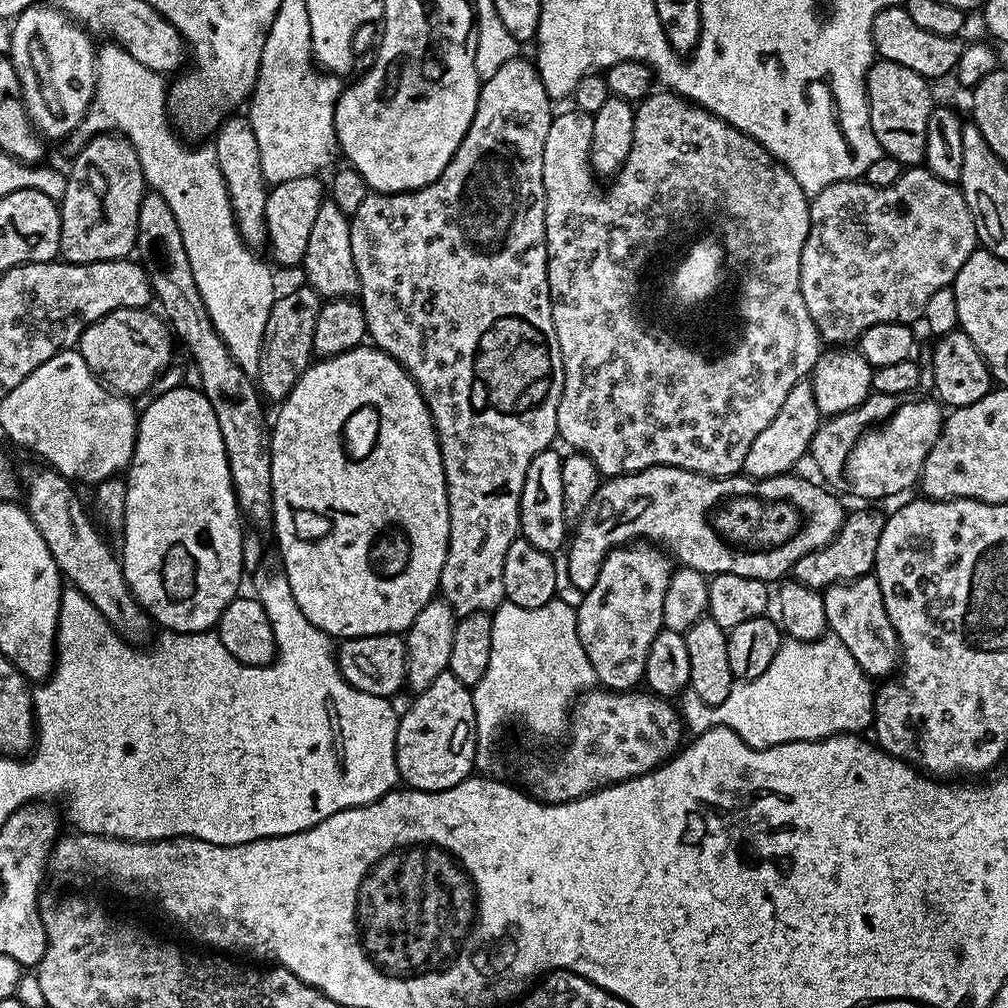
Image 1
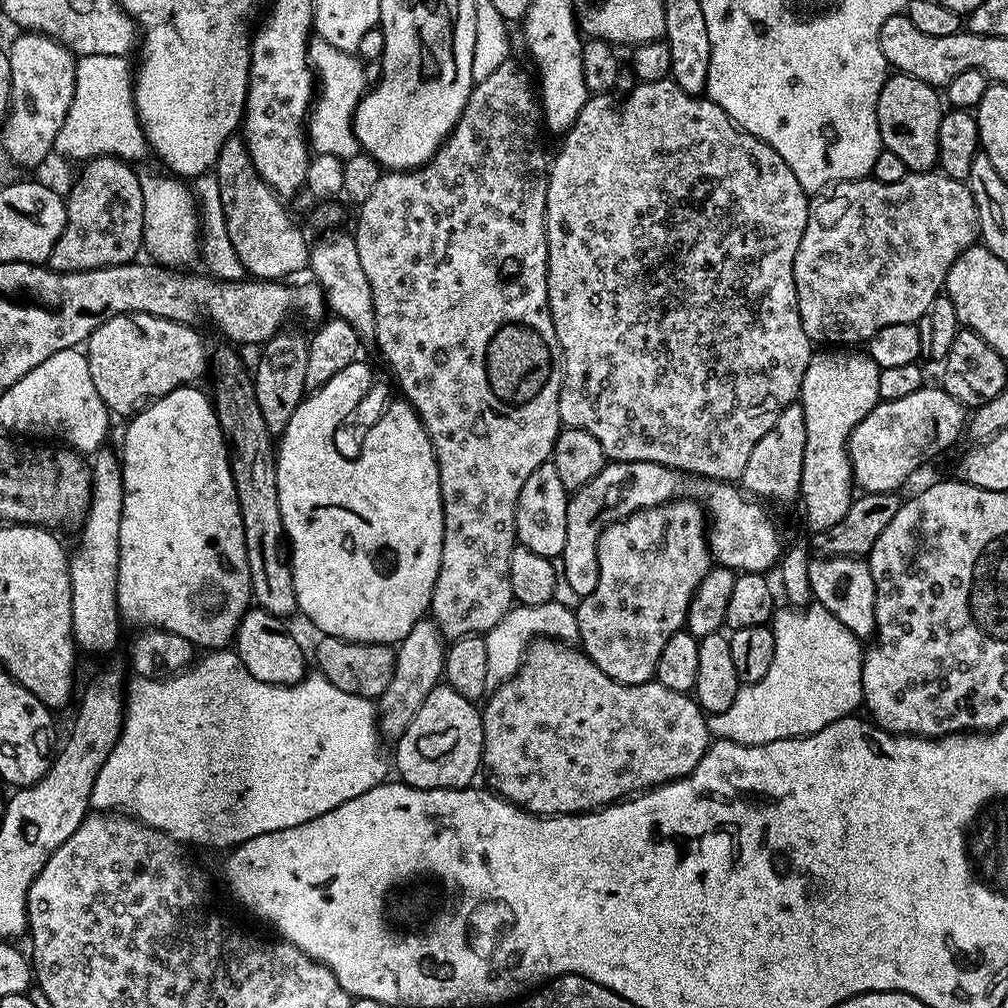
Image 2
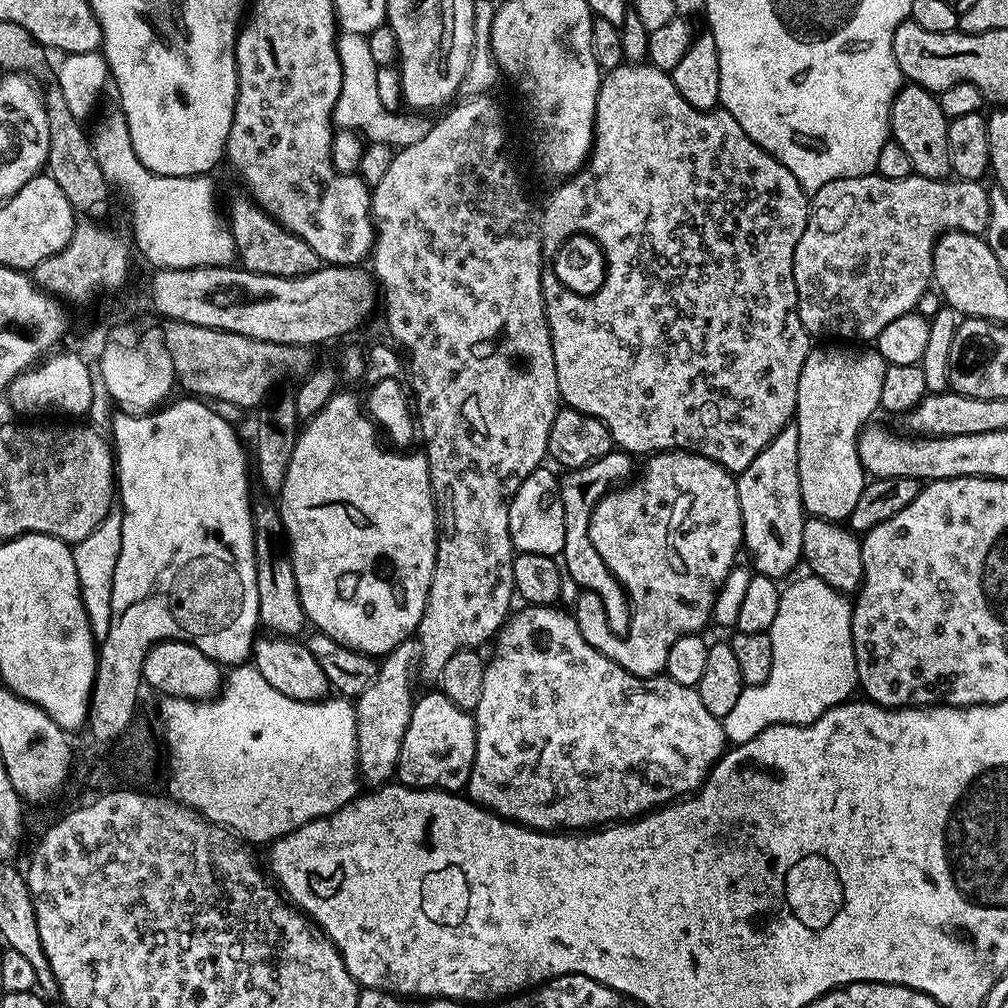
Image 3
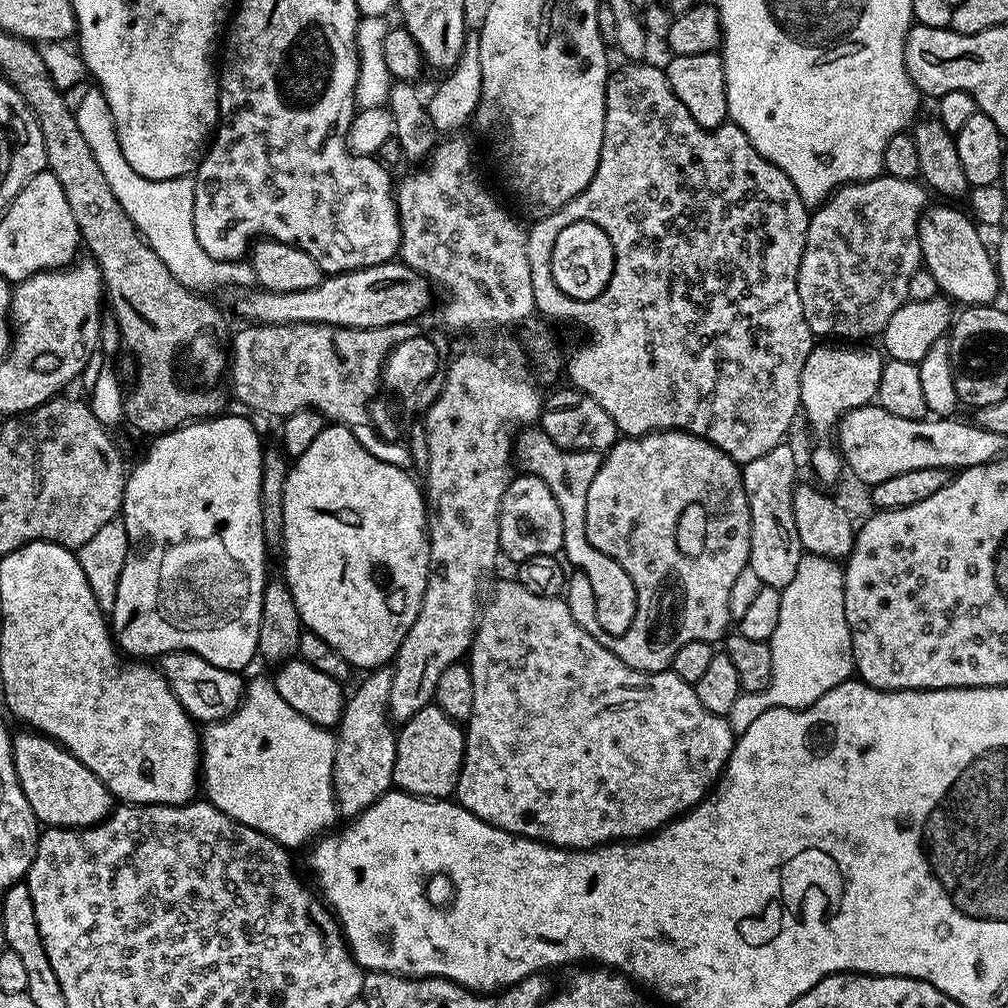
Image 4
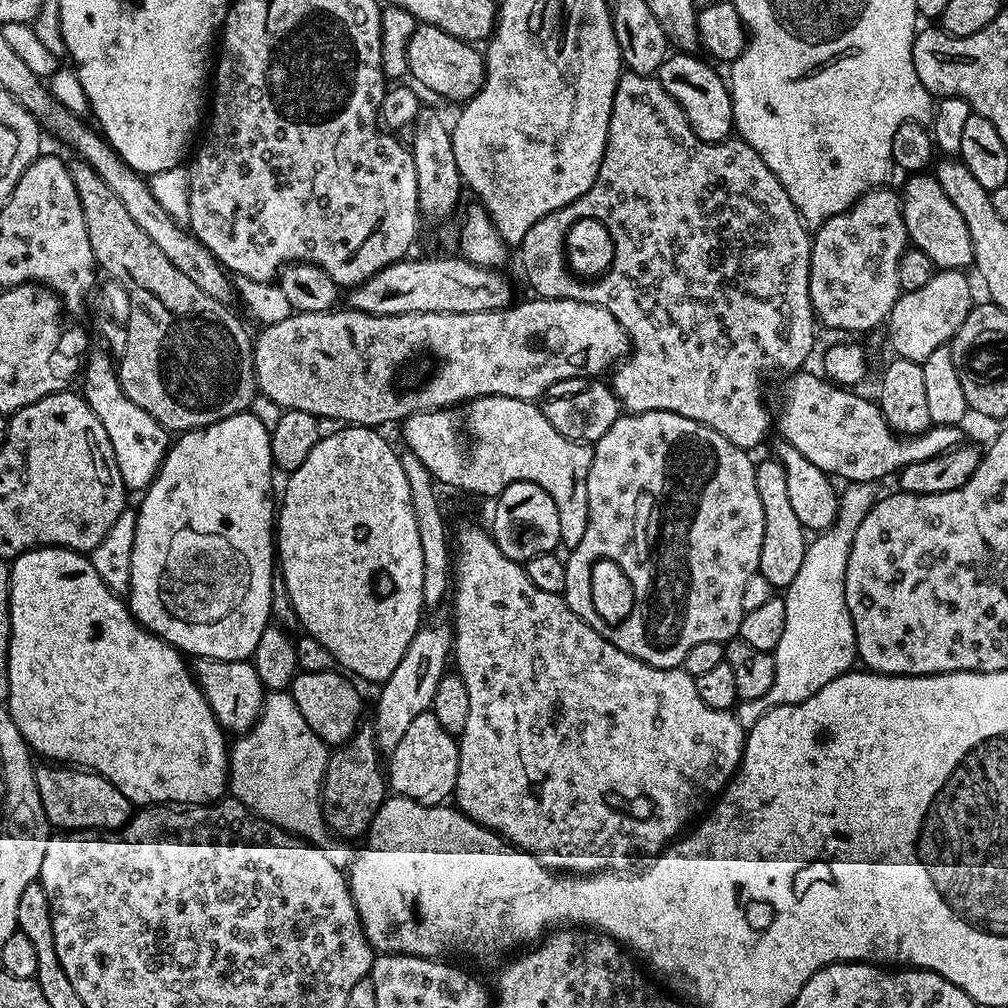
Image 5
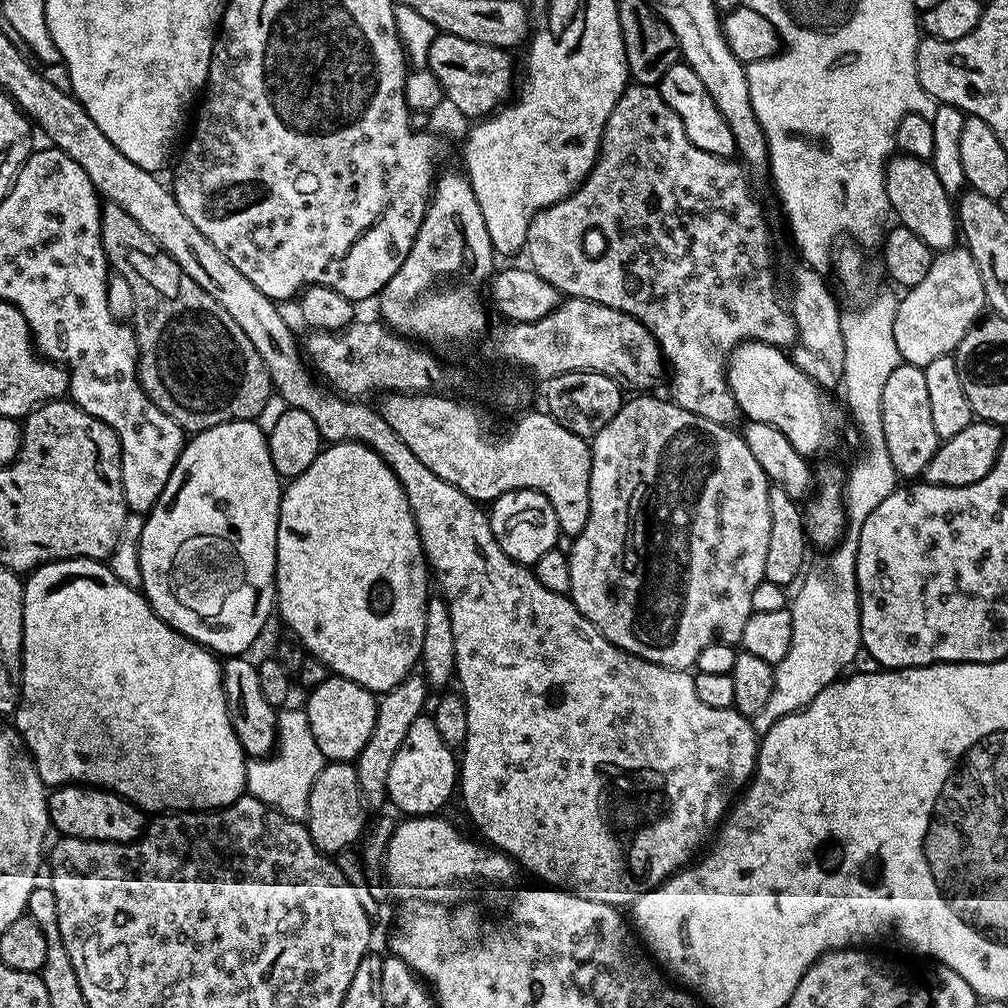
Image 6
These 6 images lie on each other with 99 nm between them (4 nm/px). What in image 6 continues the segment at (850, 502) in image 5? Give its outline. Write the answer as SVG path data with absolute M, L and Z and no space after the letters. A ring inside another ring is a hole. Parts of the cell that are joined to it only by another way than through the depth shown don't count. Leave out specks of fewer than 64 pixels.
M884 292L881 296L873 295L863 306L856 306L853 312L845 311L840 318L842 330L842 342L844 343L844 400L847 415L856 423L860 431L860 440L864 443L864 457L851 469L847 469L844 481L844 535L840 537L840 543L831 549L832 576L824 572L809 571L799 581L795 589L796 597L791 597L790 611L794 634L790 634L790 650L786 650L786 658L778 662L774 667L774 690L770 699L766 701L766 707L758 710L756 716L751 717L752 729L758 734L770 730L774 722L778 722L786 714L794 714L799 708L806 707L826 686L830 686L835 680L841 679L843 668L848 668L856 660L856 655L861 655L860 642L860 595L856 593L856 563L858 562L858 538L862 538L862 525L870 513L877 508L878 502L890 498L890 494L898 486L898 477L894 470L894 462L890 462L890 450L886 450L886 434L882 434L882 389L890 374L901 364L898 354L898 346L894 343L894 314L898 303L897 293Z

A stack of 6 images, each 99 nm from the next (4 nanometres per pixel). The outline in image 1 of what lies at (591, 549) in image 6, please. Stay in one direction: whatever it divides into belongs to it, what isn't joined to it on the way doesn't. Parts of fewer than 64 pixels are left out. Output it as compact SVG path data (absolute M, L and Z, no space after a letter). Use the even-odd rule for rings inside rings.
M633 542L631 544L625 544L622 548L612 549L609 556L602 562L602 570L598 570L598 582L594 582L594 586L590 586L590 590L579 597L580 604L577 603L575 605L578 638L582 642L582 650L586 650L586 658L590 658L590 666L594 666L594 674L596 675L597 681L599 681L605 689L627 692L635 689L637 685L643 681L644 671L646 670L646 656L650 654L650 648L654 646L654 638L658 638L658 634L664 628L664 599L666 598L666 590L672 581L673 573L673 561L670 559L669 553L665 551L663 547L657 546L652 542Z

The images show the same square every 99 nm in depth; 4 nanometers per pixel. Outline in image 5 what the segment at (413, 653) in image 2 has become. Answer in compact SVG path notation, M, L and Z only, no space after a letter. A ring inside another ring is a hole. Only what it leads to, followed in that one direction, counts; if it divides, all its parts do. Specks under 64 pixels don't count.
M361 726L348 743L339 745L328 757L324 785L320 788L320 813L335 835L337 832L340 836L363 837L385 799L386 772L382 767L382 753L376 747L371 727Z

